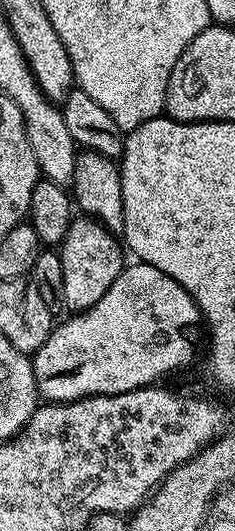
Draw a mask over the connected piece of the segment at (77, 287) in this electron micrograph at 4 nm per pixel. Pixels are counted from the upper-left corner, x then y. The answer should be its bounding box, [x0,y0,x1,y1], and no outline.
[57,215,125,311]

